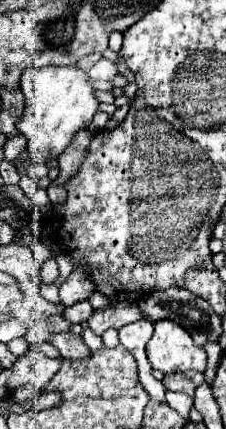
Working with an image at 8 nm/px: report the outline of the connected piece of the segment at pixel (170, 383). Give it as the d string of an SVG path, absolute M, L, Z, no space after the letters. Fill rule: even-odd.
M177 372L177 374L167 374L163 384L167 390L173 390L173 392L185 392L189 396L195 394L195 388L203 382L203 374L197 374L197 372Z

